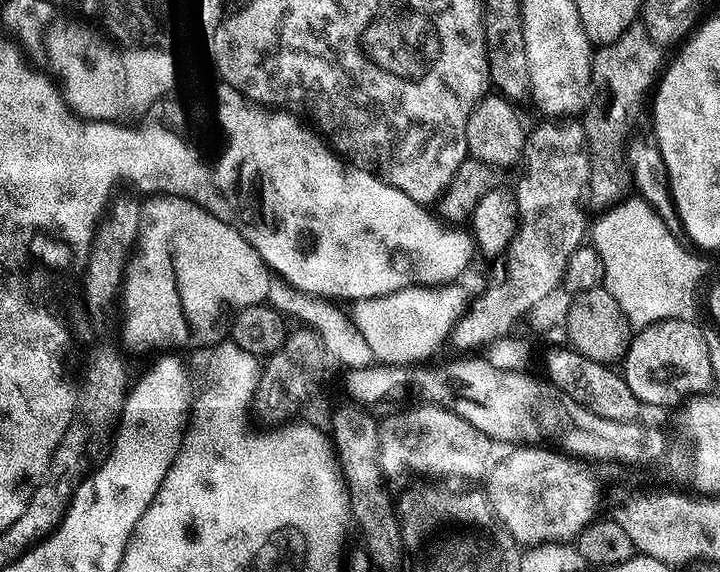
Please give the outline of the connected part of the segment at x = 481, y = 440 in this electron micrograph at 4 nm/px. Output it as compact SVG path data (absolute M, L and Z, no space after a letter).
M424 402L421 408L408 408L379 425L378 458L385 477L421 472L424 476L453 476L456 480L476 480L489 471L493 441L482 430L470 426L466 418L435 402Z

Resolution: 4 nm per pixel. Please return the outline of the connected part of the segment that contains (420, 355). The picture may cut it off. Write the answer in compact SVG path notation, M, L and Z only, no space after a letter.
M413 286L373 300L351 301L350 320L366 338L372 360L380 364L414 366L432 356L451 337L453 328L469 307L460 286Z

